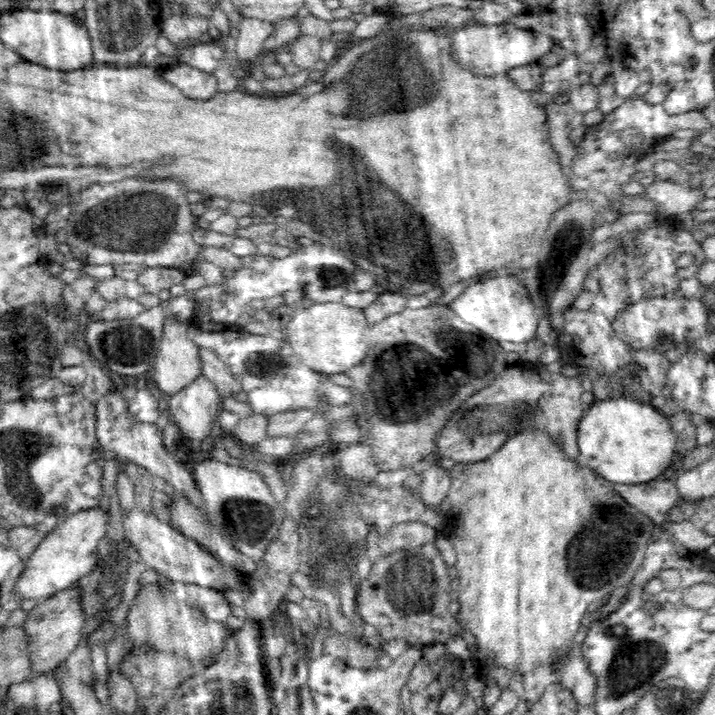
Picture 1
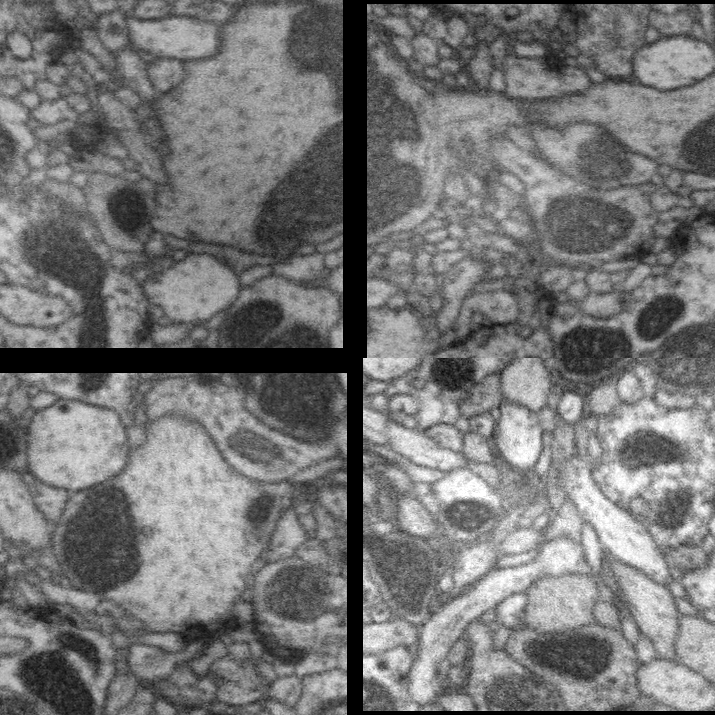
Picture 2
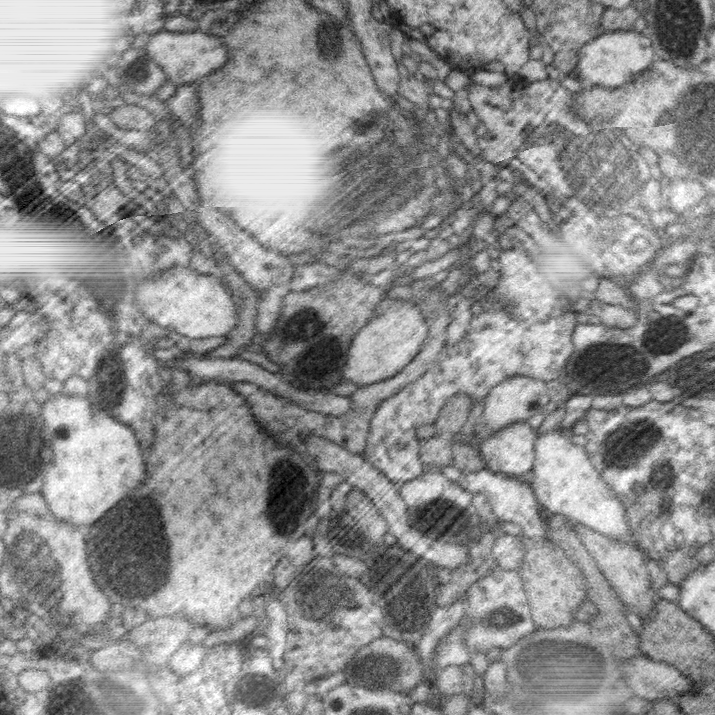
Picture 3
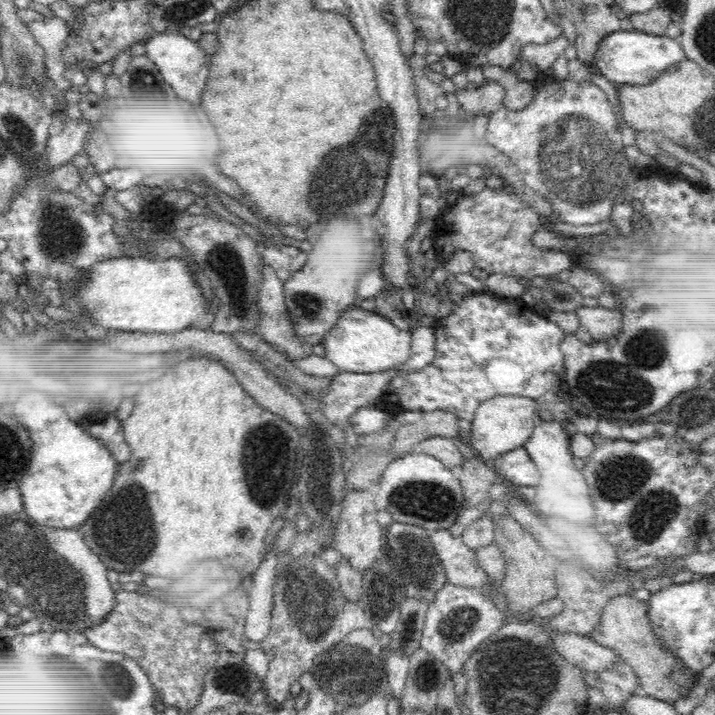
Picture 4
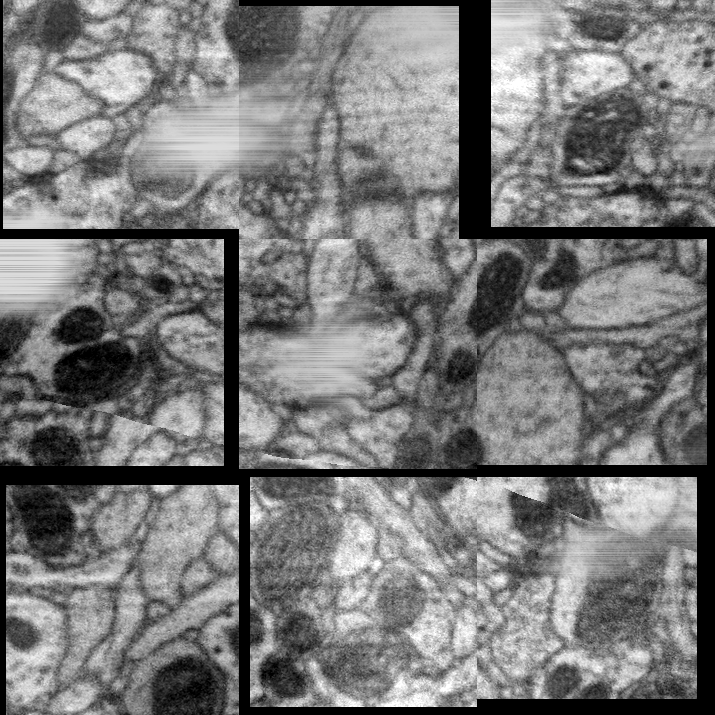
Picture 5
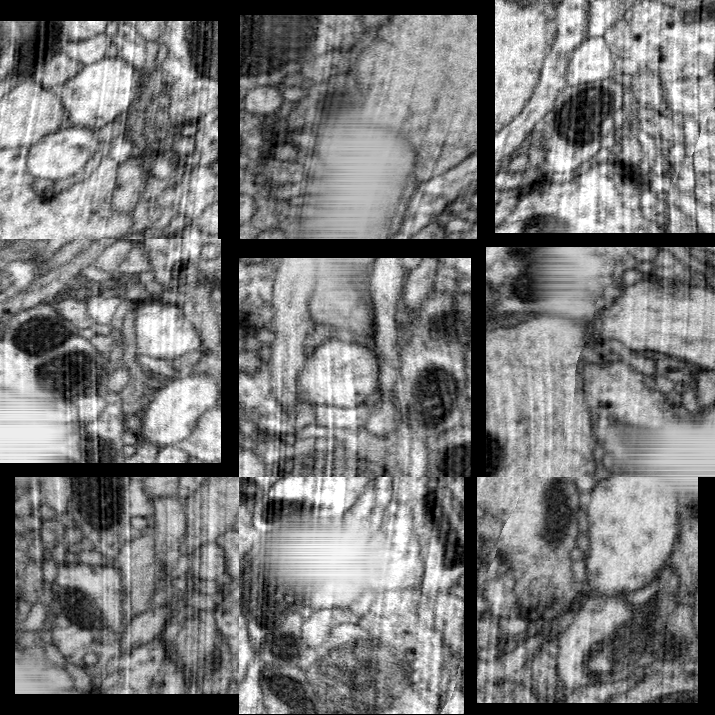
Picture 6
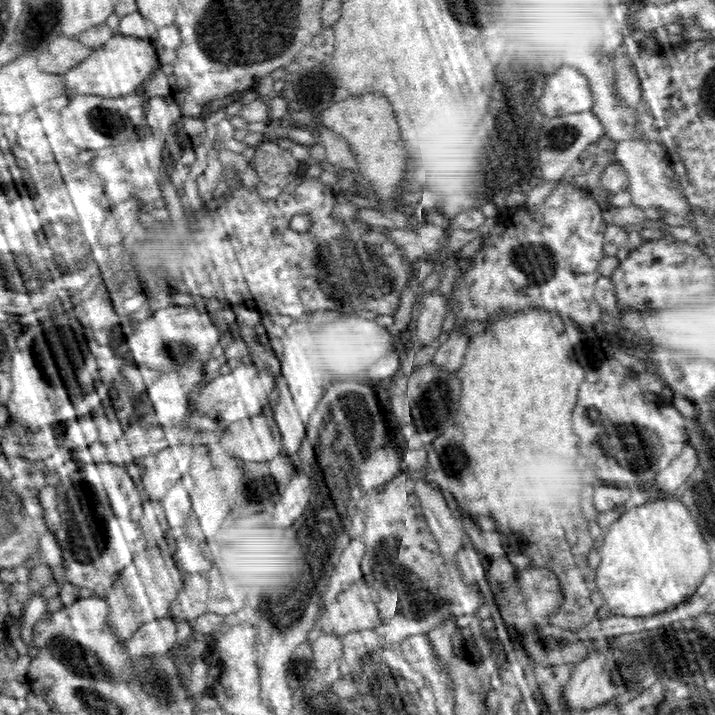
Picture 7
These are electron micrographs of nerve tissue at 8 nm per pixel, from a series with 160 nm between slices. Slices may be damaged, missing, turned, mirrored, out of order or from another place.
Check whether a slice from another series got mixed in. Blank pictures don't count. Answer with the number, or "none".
none

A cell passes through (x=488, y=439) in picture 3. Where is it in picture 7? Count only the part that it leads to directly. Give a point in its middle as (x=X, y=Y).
(x=176, y=502)

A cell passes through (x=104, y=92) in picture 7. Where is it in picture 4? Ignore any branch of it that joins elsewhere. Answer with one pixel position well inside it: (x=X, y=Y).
(x=630, y=57)

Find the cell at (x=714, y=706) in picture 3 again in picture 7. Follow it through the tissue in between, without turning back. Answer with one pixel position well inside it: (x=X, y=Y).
(x=143, y=591)

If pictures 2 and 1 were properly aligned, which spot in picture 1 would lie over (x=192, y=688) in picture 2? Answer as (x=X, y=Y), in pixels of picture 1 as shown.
(x=503, y=693)

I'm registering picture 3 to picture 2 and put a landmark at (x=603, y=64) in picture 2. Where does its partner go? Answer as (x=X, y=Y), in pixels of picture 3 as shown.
(x=558, y=63)

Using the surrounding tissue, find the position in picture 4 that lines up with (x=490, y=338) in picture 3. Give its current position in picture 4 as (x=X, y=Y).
(x=470, y=348)

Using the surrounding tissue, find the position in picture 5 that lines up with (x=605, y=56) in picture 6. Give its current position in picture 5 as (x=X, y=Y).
(x=632, y=79)

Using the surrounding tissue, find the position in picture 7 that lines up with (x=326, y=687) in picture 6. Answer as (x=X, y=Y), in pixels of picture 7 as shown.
(x=343, y=694)

